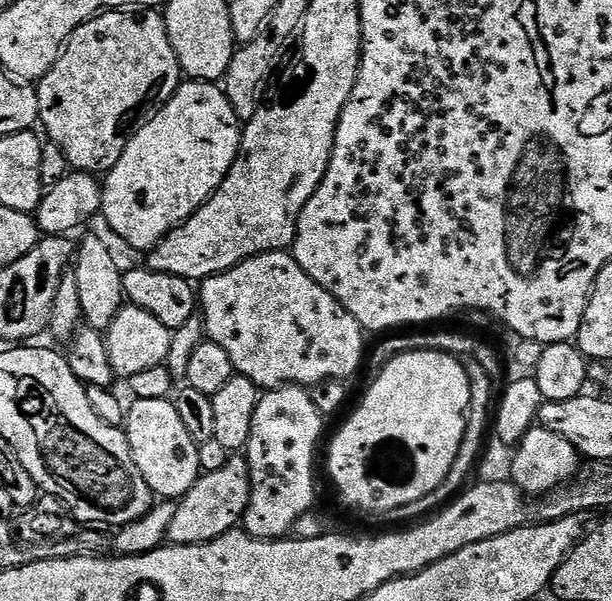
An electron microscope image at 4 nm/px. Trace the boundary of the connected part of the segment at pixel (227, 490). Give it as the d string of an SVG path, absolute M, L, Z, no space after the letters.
M233 454L222 469L205 471L184 498L176 503L174 521L170 523L167 542L185 547L195 543L209 543L222 537L227 531L237 530L238 524L248 512L248 502L252 492L250 469L243 454Z

